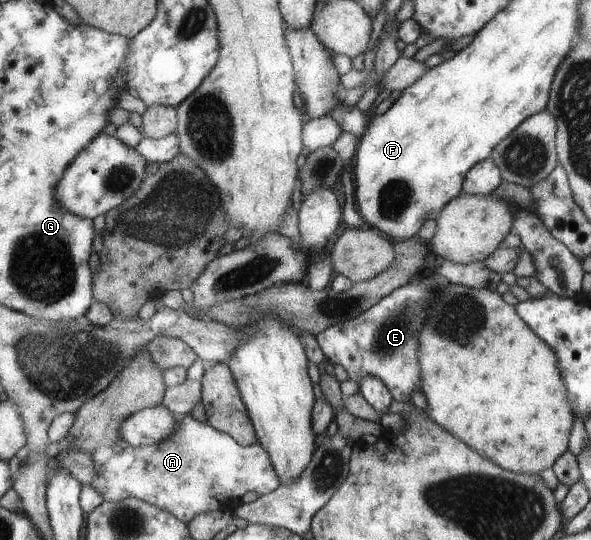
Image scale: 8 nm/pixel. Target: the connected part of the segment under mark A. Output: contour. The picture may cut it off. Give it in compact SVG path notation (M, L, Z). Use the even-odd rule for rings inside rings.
M189 415L177 416L178 427L170 437L156 445L144 447L132 447L123 444L116 449L115 456L107 462L96 465L99 474L89 485L98 490L105 501L120 501L129 497L135 497L149 504L167 510L179 520L187 523L194 516L218 511L219 509L232 509L233 501L249 491L259 492L260 495L269 494L280 486L281 481L274 471L270 454L262 444L258 442L249 446L241 446L228 434L215 430L213 426L197 420Z

